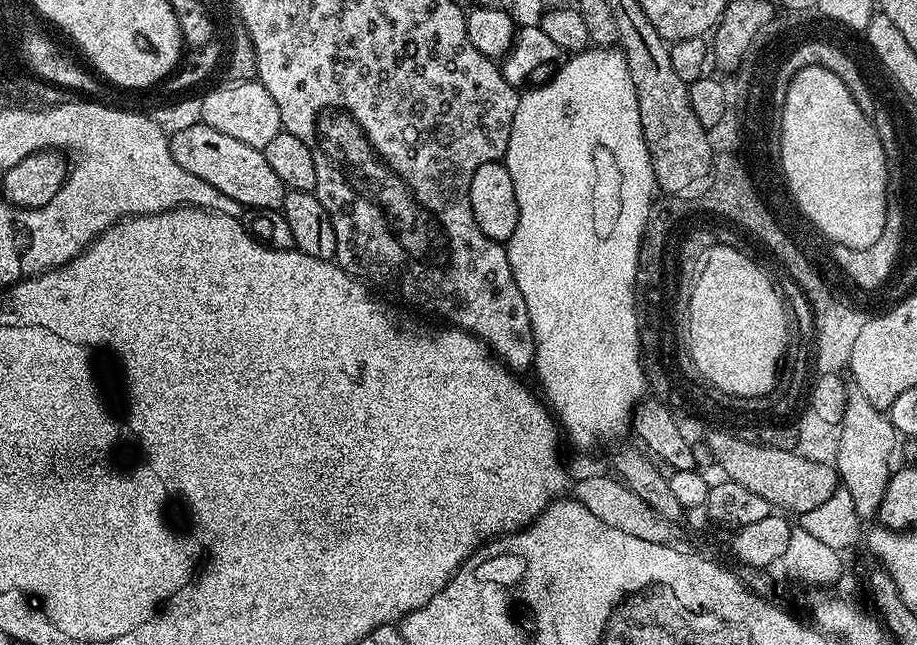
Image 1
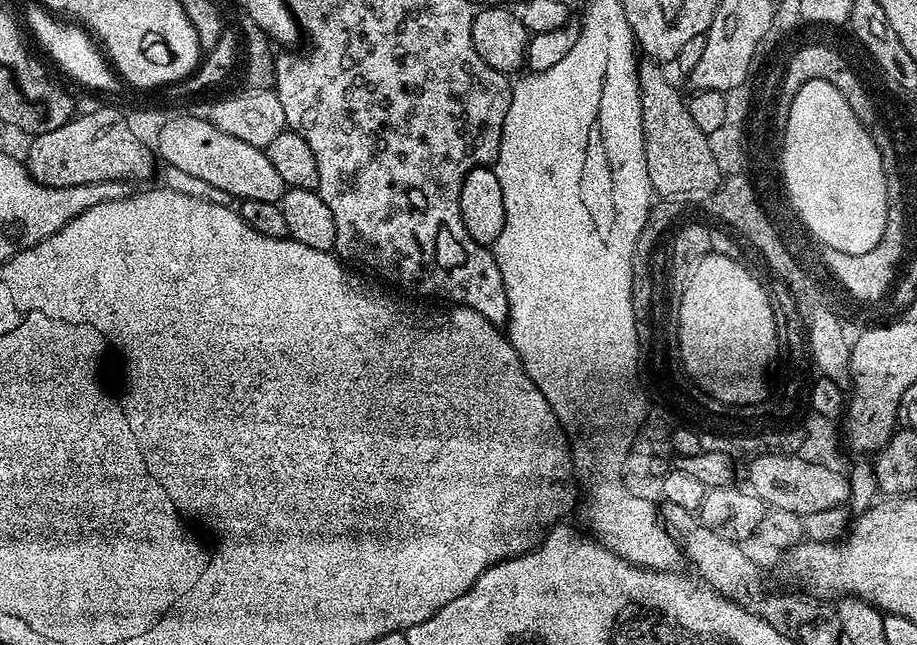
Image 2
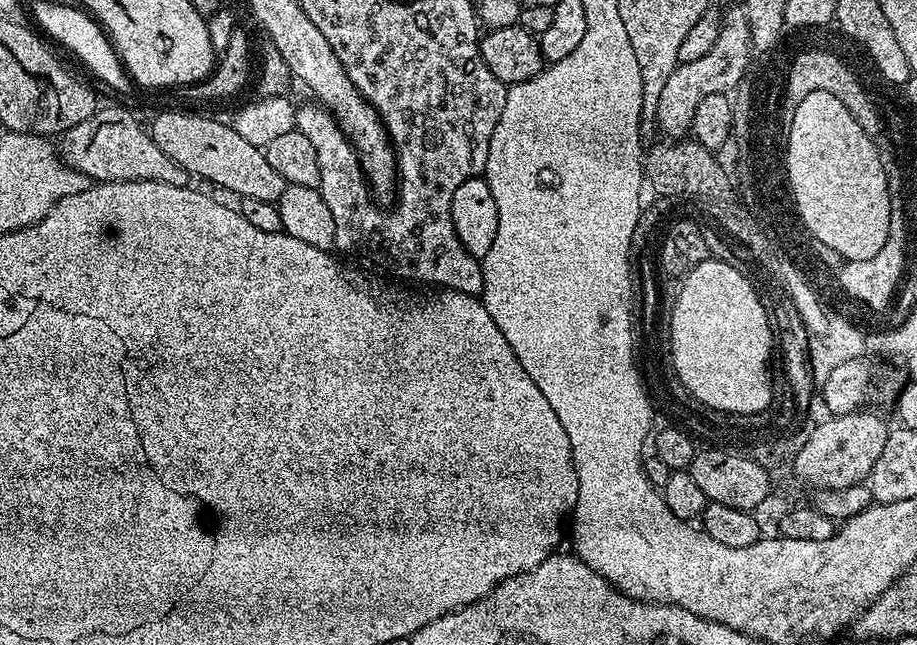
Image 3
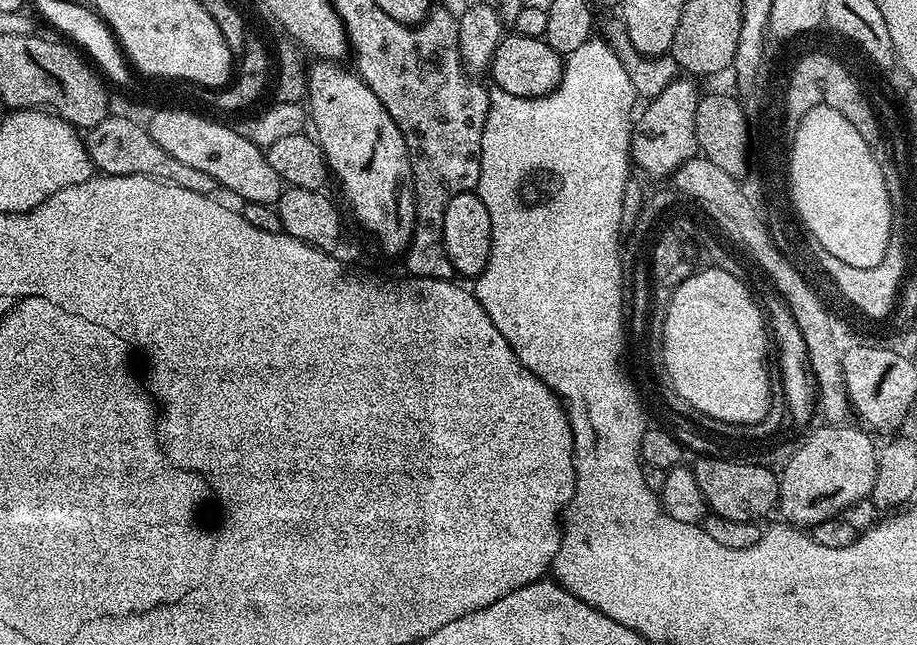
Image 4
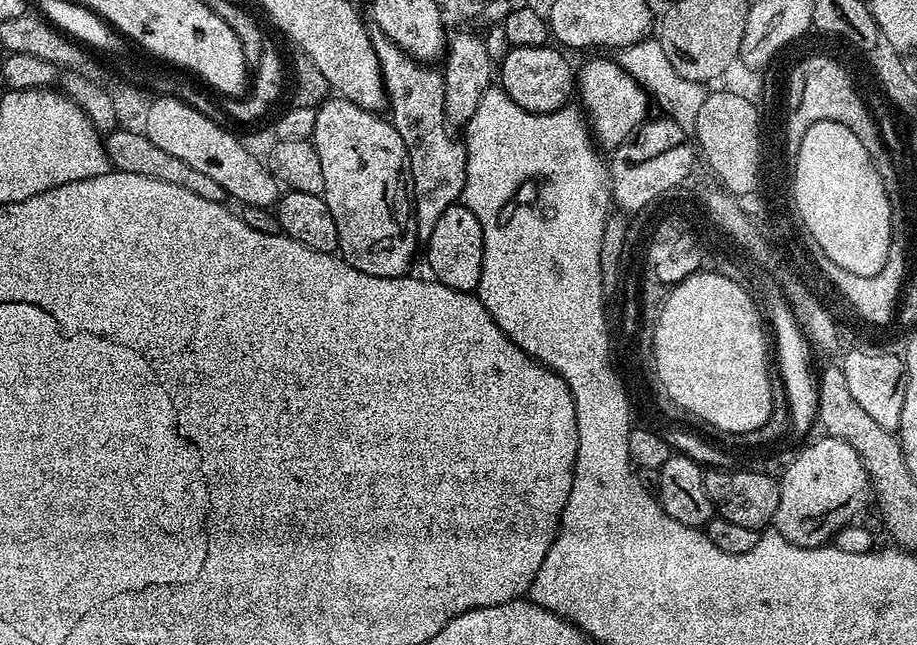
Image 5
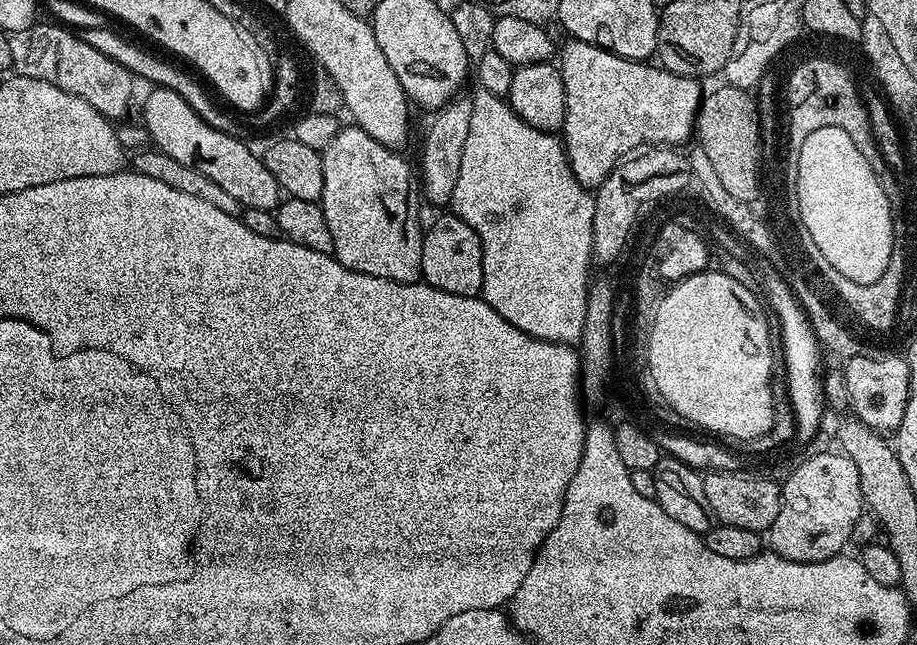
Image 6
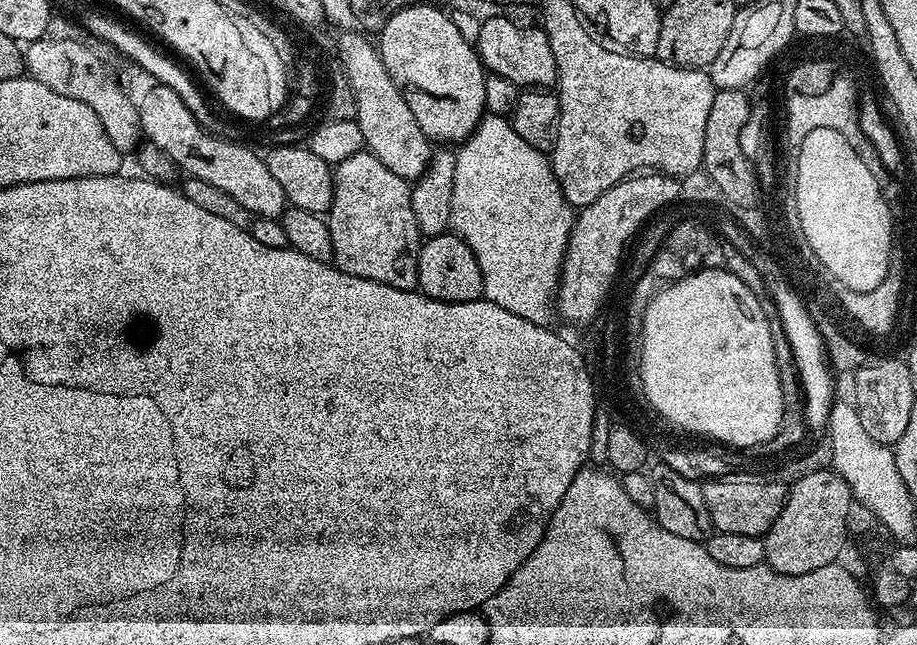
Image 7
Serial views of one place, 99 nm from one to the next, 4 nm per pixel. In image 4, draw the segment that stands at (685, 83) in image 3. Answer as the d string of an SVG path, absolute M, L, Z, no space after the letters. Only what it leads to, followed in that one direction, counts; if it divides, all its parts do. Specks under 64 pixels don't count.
M692 78L674 79L657 97L643 105L644 113L642 108L634 124L636 159L648 169L649 174L664 173L668 168L675 170L680 160L698 152L694 118L702 92L696 89L696 84Z

